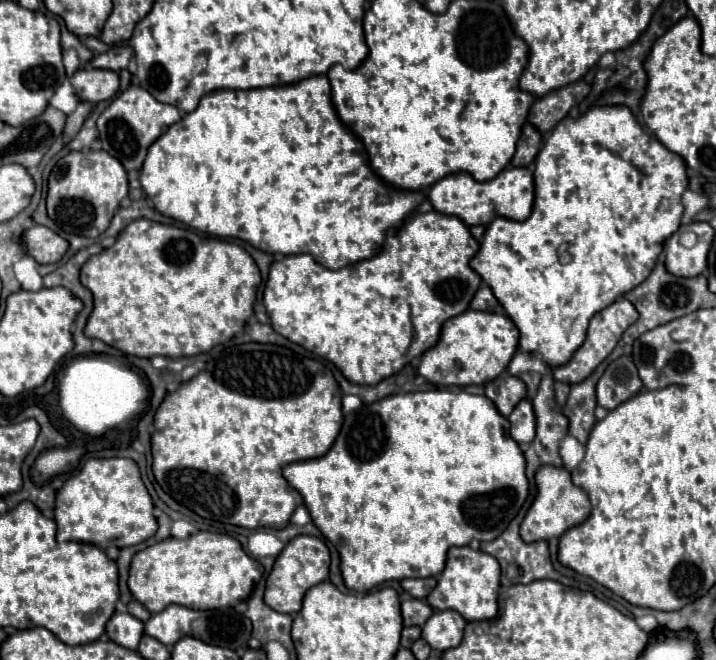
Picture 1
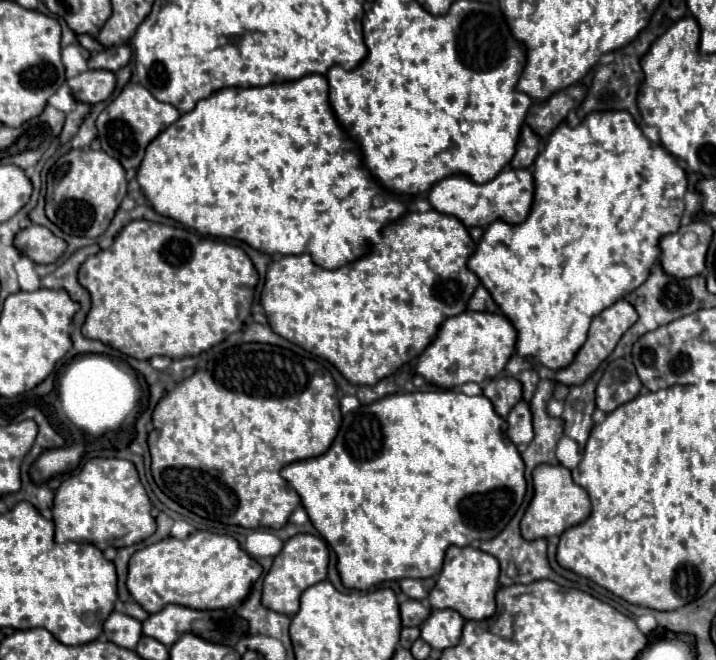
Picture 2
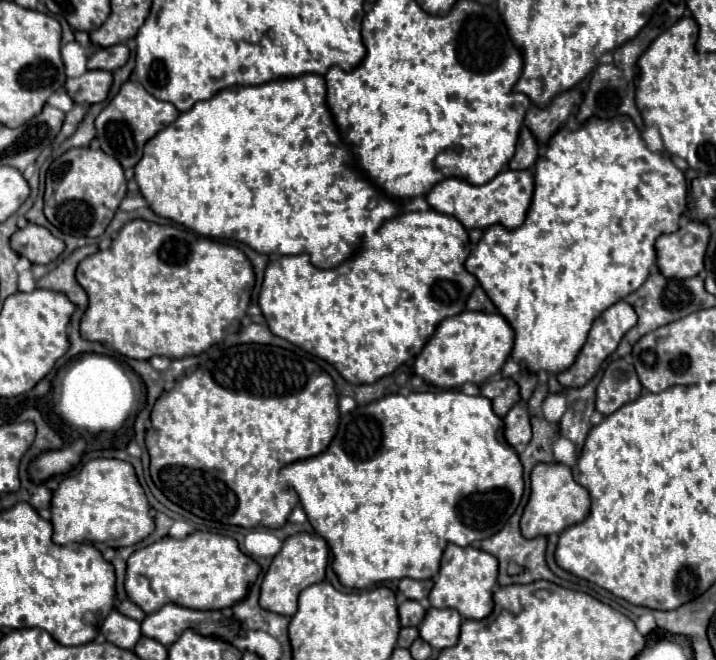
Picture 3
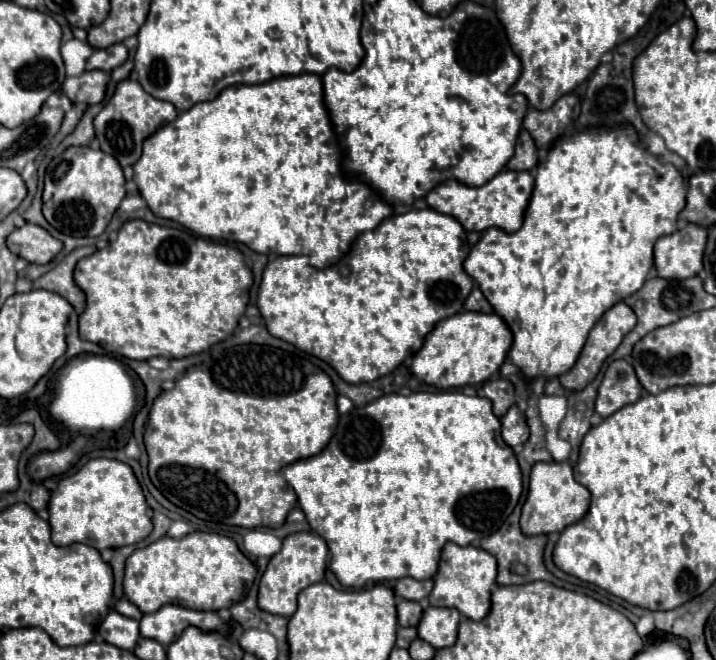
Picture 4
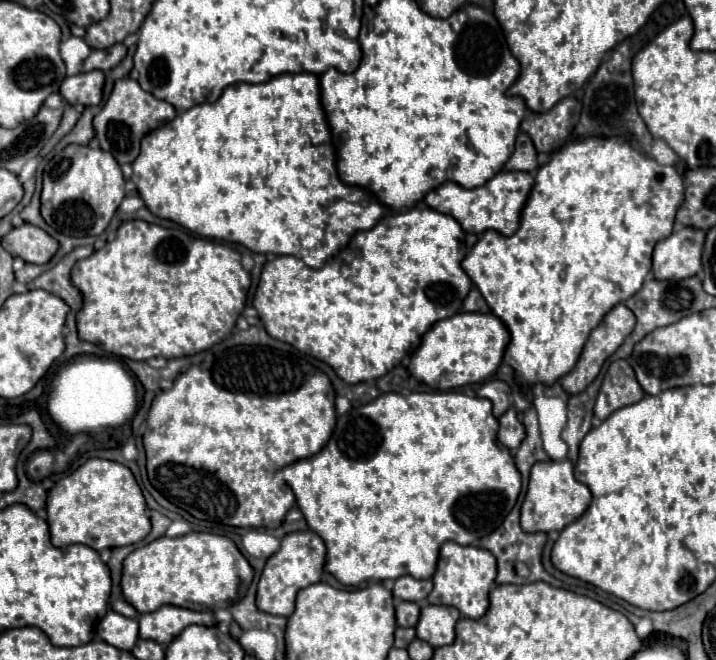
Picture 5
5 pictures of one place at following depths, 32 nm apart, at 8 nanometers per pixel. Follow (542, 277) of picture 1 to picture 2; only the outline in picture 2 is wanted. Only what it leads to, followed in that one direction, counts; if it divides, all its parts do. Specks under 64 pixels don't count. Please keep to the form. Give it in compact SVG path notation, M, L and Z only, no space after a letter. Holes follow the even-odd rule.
M608 110L608 112L590 112L586 114L578 126L570 126L568 122L562 122L544 144L544 150L538 154L534 162L534 180L536 180L536 192L534 192L534 204L530 210L530 216L522 224L508 224L504 220L492 222L476 248L476 252L470 256L468 268L482 280L482 284L490 290L496 304L502 308L502 312L508 316L508 320L518 330L518 342L516 342L516 354L530 358L534 362L540 362L542 366L550 370L560 370L568 366L576 352L580 350L580 344L584 344L590 322L594 316L598 316L604 308L612 306L616 300L624 298L630 290L638 288L650 274L652 266L656 264L660 256L660 238L678 232L680 218L684 212L684 192L688 190L688 180L684 168L678 166L678 158L666 152L662 146L652 144L640 130L640 126L634 122L630 112L624 110Z

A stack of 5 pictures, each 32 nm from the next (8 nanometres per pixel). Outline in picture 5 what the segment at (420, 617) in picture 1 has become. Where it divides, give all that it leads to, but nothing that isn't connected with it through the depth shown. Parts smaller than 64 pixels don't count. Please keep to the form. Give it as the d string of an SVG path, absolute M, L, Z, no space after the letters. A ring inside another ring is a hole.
M406 600L398 602L398 606L396 606L396 622L398 622L398 626L402 626L402 628L416 626L418 618L420 618L420 604L406 602Z

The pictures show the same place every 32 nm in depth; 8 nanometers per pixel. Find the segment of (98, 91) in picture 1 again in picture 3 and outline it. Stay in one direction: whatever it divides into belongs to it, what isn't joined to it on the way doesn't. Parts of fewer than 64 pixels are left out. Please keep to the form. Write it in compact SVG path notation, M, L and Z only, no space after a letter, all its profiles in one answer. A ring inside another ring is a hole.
M88 70L78 78L68 78L66 88L76 104L96 104L108 98L112 80L112 72Z

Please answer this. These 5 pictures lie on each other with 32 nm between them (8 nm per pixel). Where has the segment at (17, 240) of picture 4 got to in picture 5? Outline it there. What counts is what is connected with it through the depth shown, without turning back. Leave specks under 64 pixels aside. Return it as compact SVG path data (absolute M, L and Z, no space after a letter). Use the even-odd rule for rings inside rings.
M22 224L20 228L14 228L10 234L4 236L2 246L12 256L22 258L30 264L46 264L60 248L58 240L32 224Z

